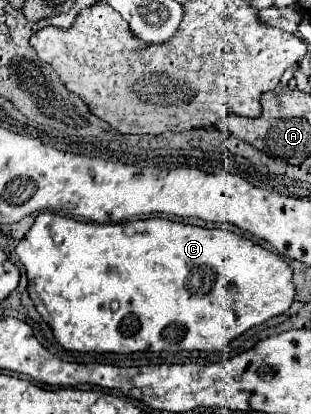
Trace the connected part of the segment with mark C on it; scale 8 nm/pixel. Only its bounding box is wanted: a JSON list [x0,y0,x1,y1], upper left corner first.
[16,213,294,353]

